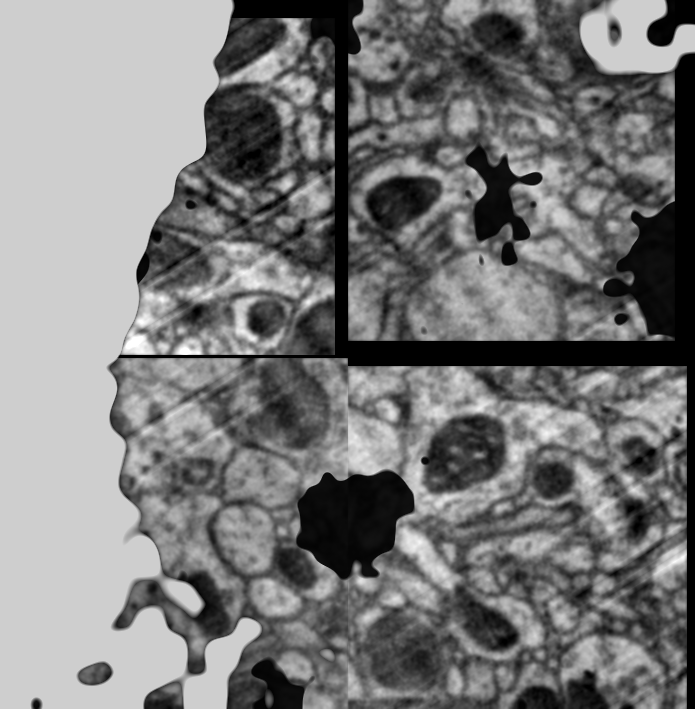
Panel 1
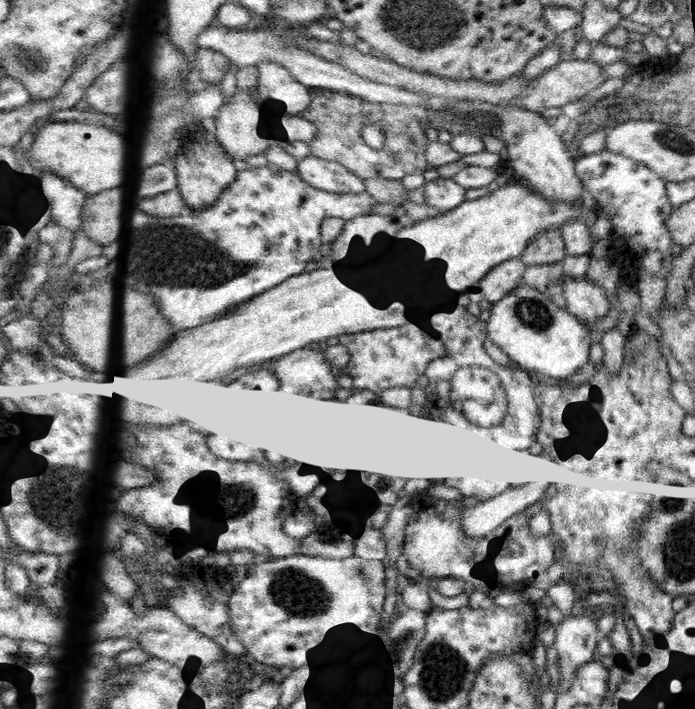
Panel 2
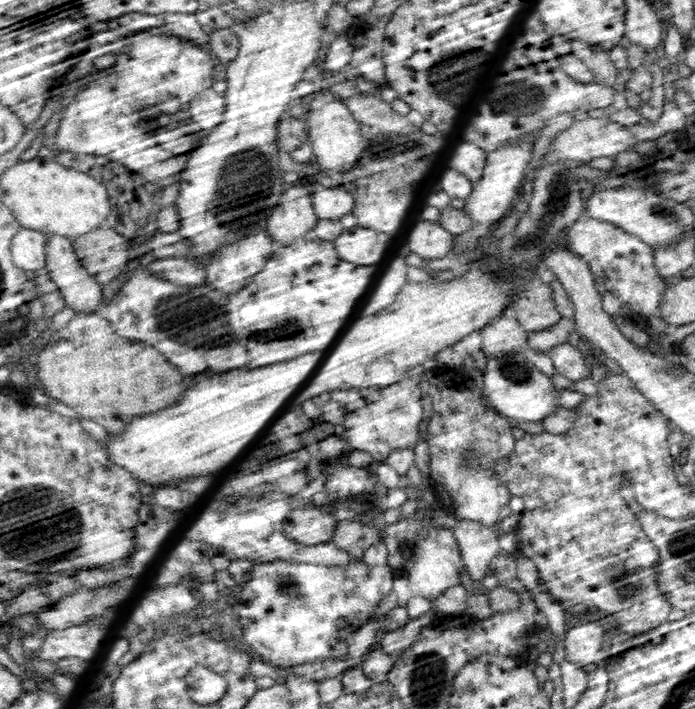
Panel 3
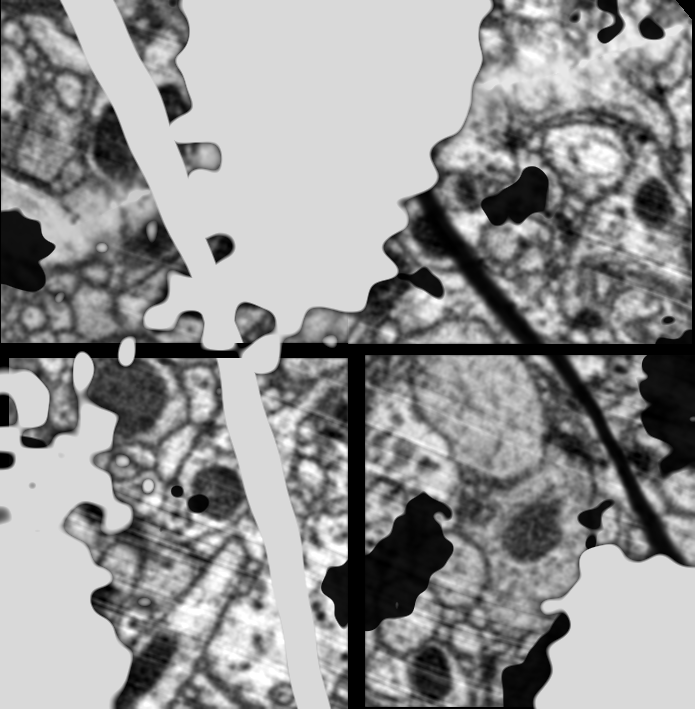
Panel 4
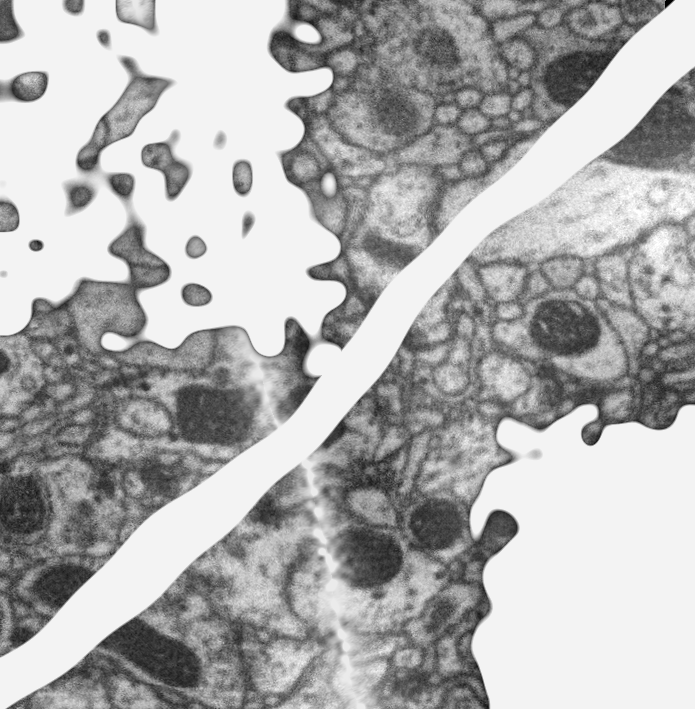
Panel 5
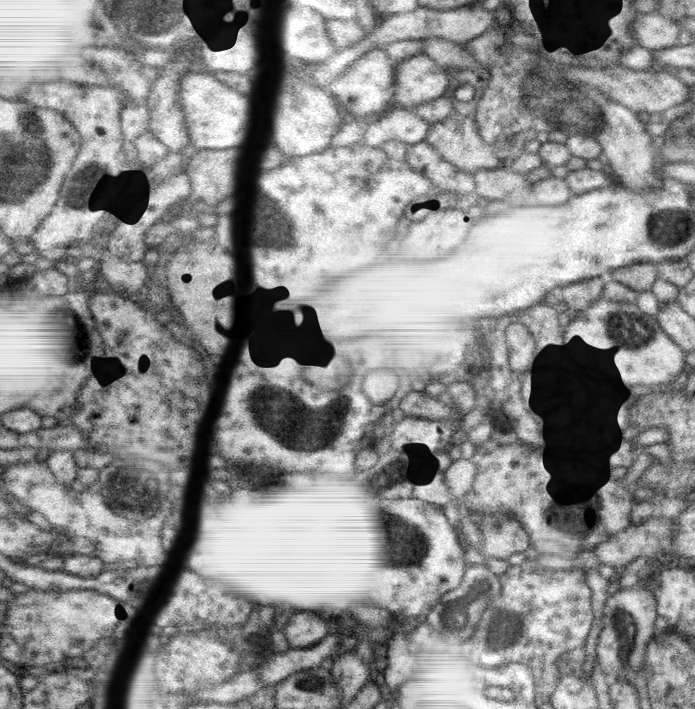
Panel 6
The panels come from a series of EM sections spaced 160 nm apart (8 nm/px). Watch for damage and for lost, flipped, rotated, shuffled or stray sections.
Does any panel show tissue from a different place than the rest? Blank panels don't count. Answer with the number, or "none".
none

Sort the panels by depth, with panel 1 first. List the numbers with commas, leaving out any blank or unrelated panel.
1, 4, 5, 6, 2, 3

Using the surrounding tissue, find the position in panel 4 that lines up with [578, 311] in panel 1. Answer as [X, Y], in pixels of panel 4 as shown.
[550, 446]

